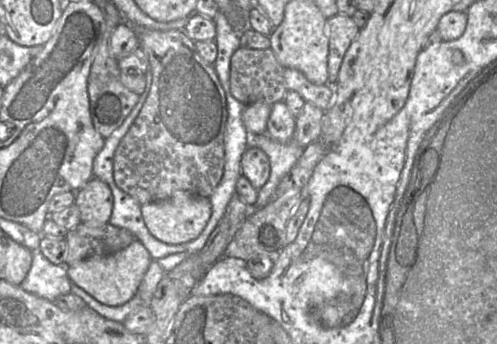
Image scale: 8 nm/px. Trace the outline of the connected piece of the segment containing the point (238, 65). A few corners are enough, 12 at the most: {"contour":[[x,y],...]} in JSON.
{"contour":[[240,47],[230,93],[245,106],[284,101],[284,71],[271,48]]}

